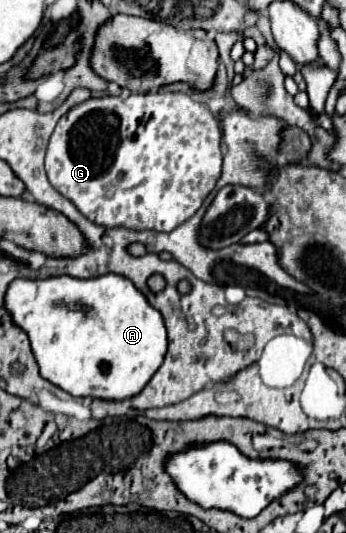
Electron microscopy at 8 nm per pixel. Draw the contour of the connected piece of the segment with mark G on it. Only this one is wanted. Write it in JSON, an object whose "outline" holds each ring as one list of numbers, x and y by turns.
{"outline":[[131,93,127,99,123,97,101,97,101,99,87,99,85,103,73,107,67,115,61,117,61,121,57,123,49,145,47,145,47,157,45,157,45,171,47,177,51,181,51,185,63,195,67,197,77,209,79,213,89,219,95,225,101,227,125,227,131,231,173,231,177,225,181,225,183,221,187,221,189,217,195,215,195,211,203,205,205,197,211,193,211,189,215,187,219,175,221,175,221,131,217,127,217,121,213,117,213,113,209,111,209,107,197,99,193,99,187,93]]}

